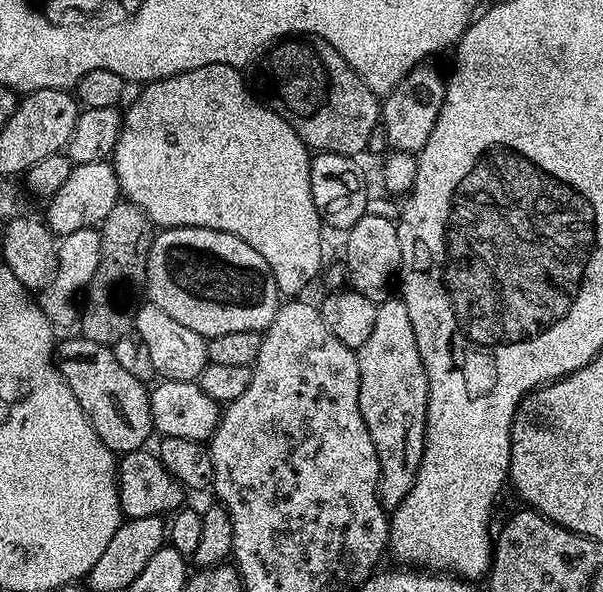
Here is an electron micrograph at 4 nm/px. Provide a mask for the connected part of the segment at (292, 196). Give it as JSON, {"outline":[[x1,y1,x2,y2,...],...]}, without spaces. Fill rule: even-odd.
{"outline":[[201,65,201,69,189,69,182,71,179,75,156,79,155,82,146,84,143,91,131,104,126,104,122,112,123,127,119,132,119,140,113,152,113,166,119,190,126,202,140,207,147,218,151,220,156,228,166,229,168,227,208,227,225,233,233,233,245,241,245,245,253,245,261,257,269,265,273,273,275,283,279,287,280,296,295,297,305,285,320,278,319,270,323,267,323,247,319,242,323,239,324,228,321,226,321,216,313,205,313,193,309,185,309,169,311,168,312,152,297,137,297,133,273,109,269,109,266,103,260,101,253,94,252,88,243,80,244,72,238,67,229,65]]}

